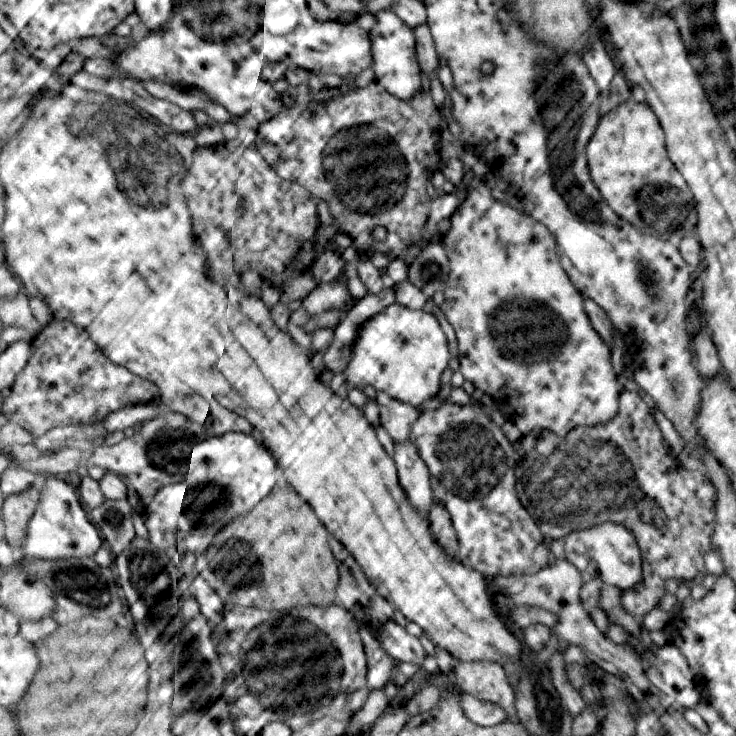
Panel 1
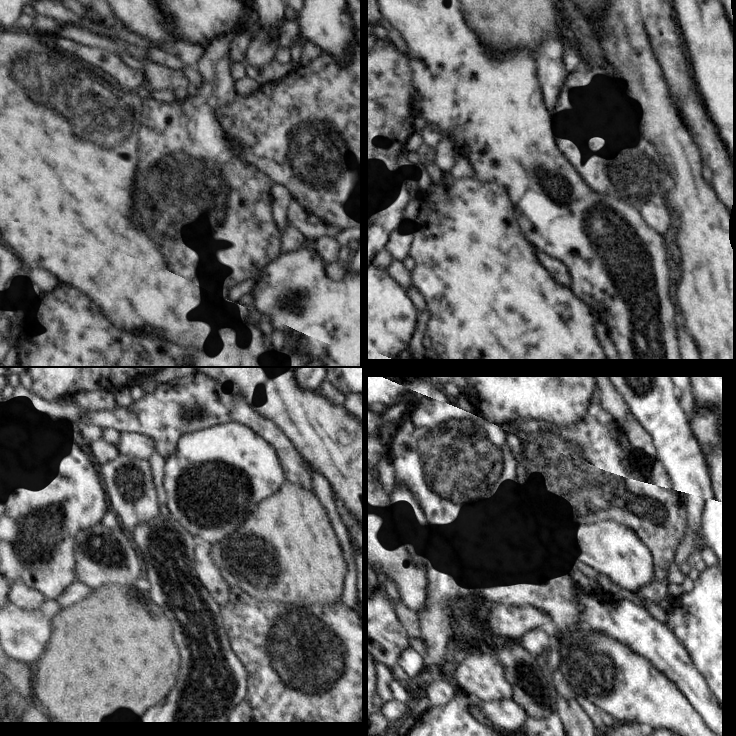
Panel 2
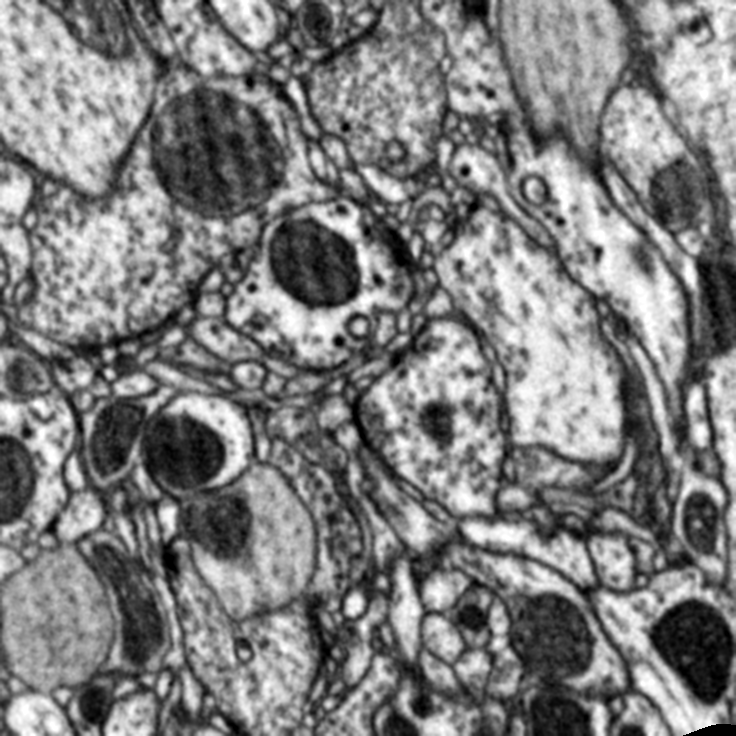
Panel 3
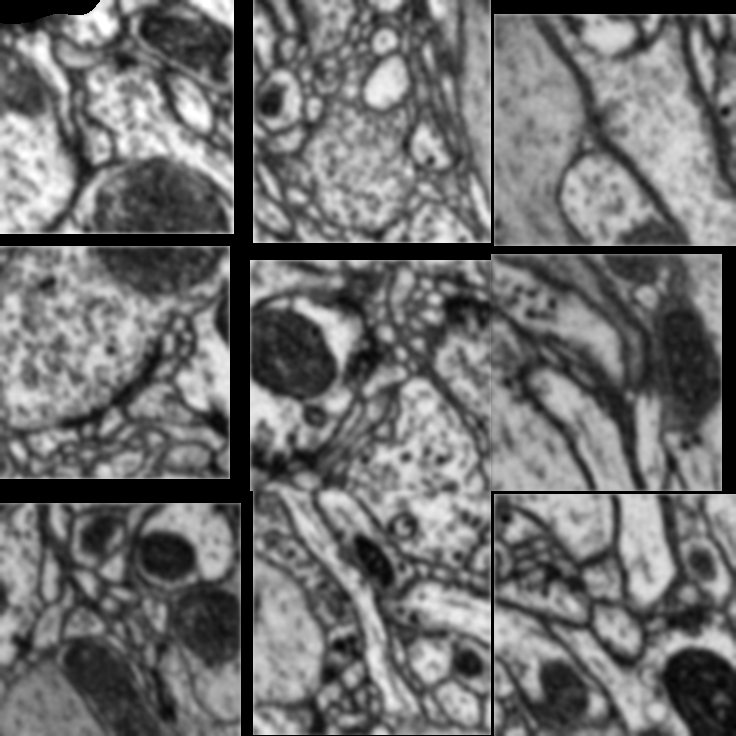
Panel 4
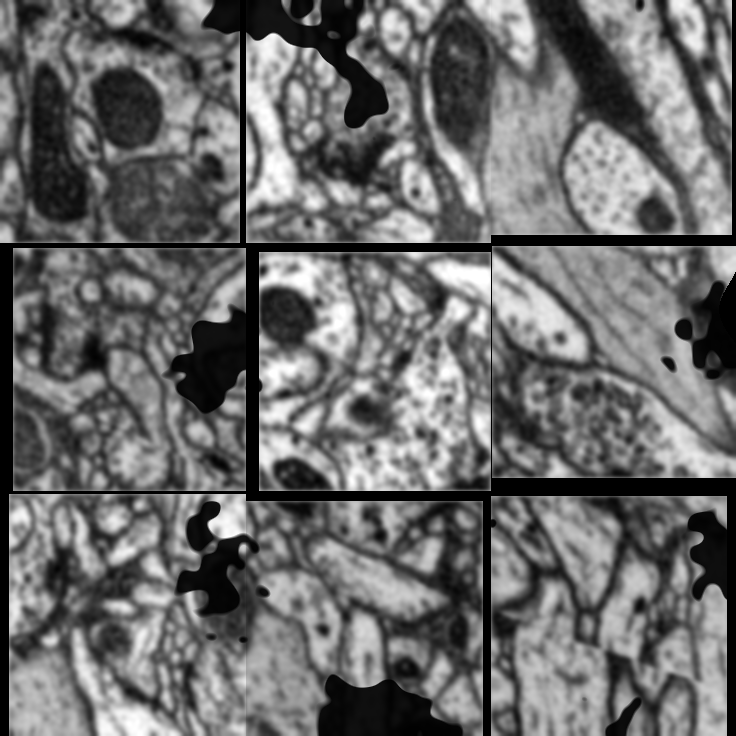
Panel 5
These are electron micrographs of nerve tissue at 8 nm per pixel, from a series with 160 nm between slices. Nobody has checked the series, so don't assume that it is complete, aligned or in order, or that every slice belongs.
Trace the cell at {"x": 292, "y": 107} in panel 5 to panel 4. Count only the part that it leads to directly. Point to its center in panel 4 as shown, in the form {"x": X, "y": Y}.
{"x": 279, "y": 105}

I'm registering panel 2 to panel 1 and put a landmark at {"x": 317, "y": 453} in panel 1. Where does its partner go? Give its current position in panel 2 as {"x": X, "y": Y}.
{"x": 326, "y": 440}

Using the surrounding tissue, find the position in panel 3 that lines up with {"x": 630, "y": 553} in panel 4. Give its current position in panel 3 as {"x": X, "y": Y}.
{"x": 632, "y": 501}

